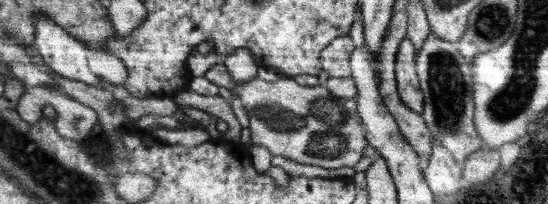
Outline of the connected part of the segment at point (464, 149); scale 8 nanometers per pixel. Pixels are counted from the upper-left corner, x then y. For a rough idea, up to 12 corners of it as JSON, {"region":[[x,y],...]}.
{"region":[[430,33],[416,53],[422,119],[459,163],[484,148],[471,63]]}

